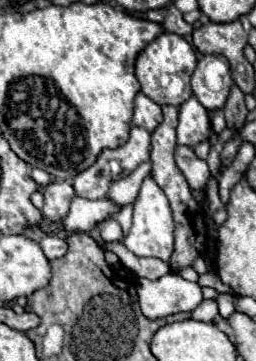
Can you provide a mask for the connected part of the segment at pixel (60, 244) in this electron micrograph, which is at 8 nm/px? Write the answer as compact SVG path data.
M46 235L46 237L40 241L40 247L42 247L42 251L44 251L44 255L46 255L48 259L58 259L58 257L62 257L62 255L68 251L66 241L60 239L60 237L54 237L54 235Z

